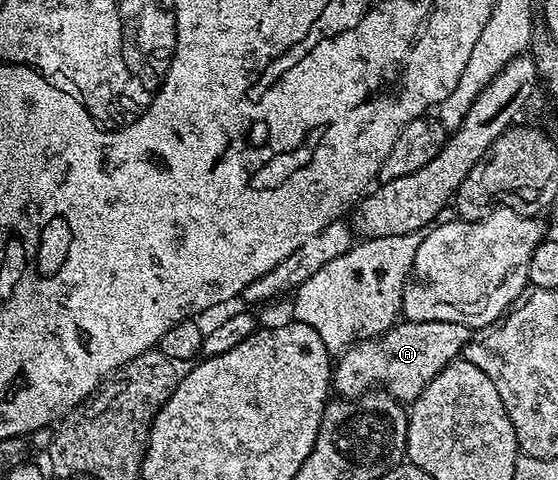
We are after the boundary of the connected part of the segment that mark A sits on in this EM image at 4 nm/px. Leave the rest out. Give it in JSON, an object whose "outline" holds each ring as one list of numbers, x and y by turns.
{"outline":[[407,320,397,321,392,329,381,334,379,338,369,338,366,342,357,342,355,346,348,347,335,359,332,372,332,385,335,393,341,399,355,400,362,394,369,393,373,388,383,388,401,404,415,402,417,396,446,368,464,353,464,345,470,337,469,327,462,324,450,324,442,320,430,320,429,322,409,322]]}

